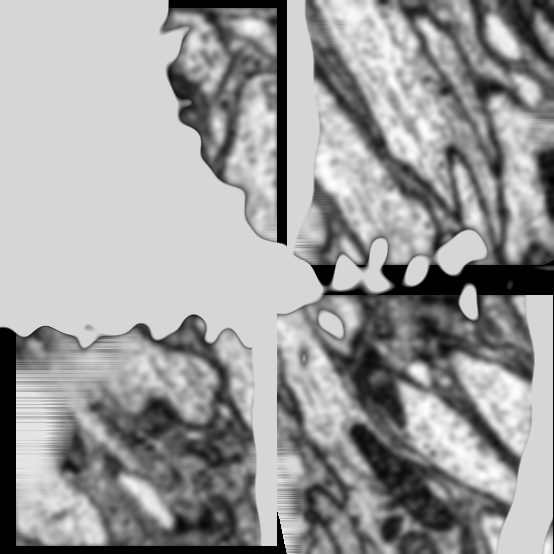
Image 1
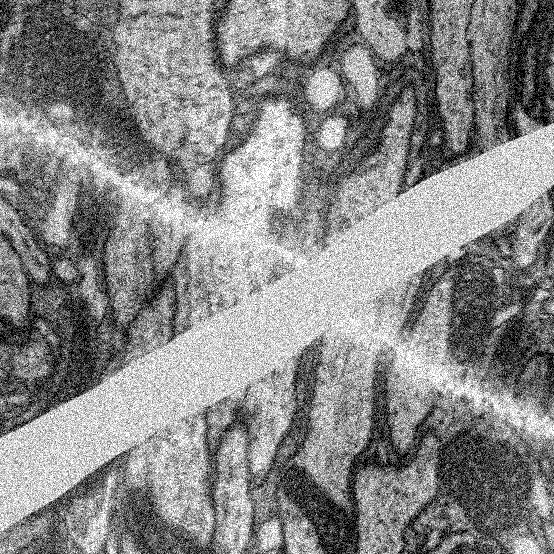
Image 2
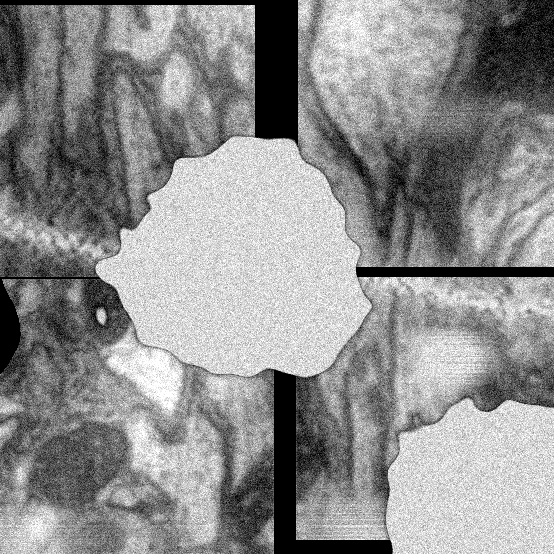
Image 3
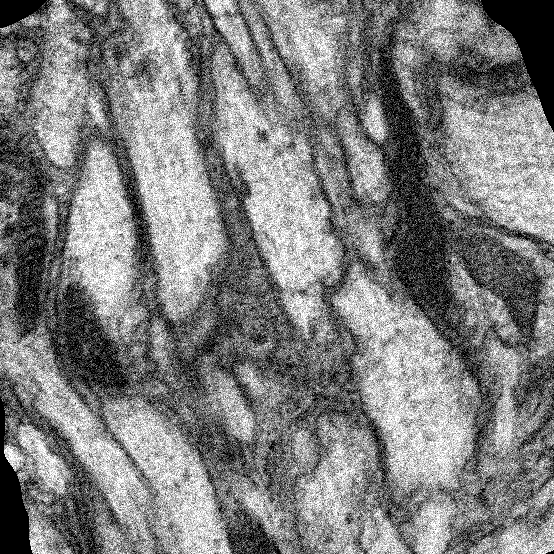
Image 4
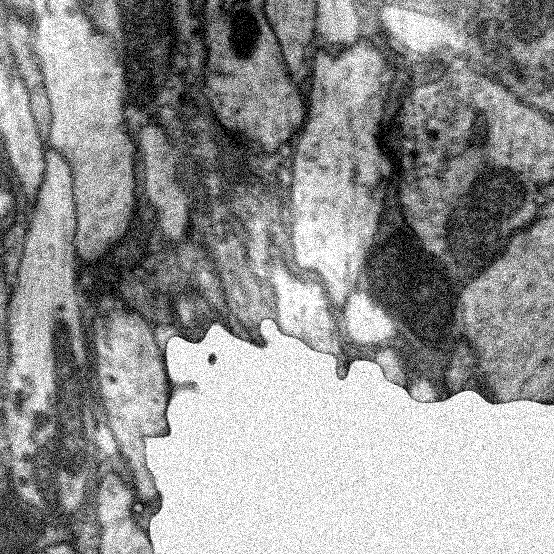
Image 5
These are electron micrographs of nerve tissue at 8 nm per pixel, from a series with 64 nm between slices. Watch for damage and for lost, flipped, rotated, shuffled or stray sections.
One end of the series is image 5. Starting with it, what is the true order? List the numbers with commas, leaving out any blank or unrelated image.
5, 1, 4, 2, 3

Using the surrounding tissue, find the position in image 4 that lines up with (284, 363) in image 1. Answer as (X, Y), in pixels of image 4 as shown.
(44, 419)

